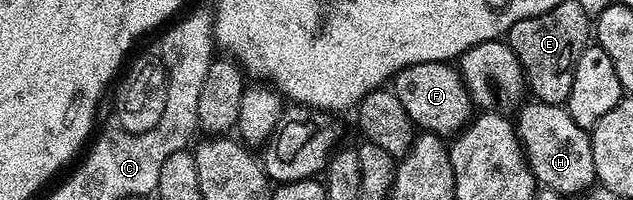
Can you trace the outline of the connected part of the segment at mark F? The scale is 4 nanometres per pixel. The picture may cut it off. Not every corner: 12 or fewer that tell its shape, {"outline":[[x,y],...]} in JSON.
{"outline":[[449,61],[411,65],[391,89],[425,133],[456,136],[475,114]]}

